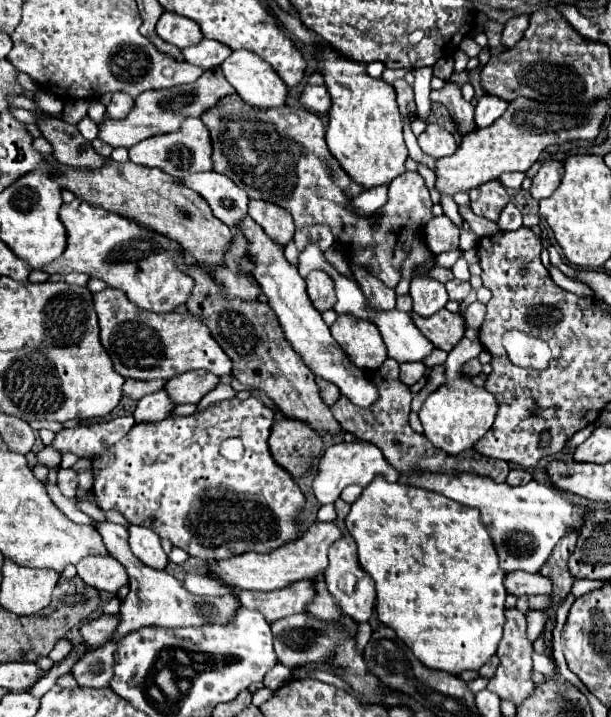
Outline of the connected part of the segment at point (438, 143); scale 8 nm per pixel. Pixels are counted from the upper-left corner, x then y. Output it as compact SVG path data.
M427 124L425 132L417 138L419 146L425 154L433 156L433 158L443 158L443 156L451 156L457 150L457 142L455 136L451 132L447 132L443 126L439 124Z

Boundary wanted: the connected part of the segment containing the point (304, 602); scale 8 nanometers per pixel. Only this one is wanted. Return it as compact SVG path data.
M299 580L293 582L291 586L285 586L283 590L275 592L251 592L251 590L241 590L239 592L239 602L249 608L257 610L267 618L267 622L275 622L281 618L287 618L291 614L303 612L317 596L317 590L311 580Z

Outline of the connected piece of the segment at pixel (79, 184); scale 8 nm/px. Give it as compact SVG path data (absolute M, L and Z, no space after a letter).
M111 158L99 168L69 168L59 164L57 170L59 172L55 172L55 176L51 174L51 178L55 178L61 188L71 190L77 198L85 198L85 202L93 206L133 218L155 232L167 234L177 240L197 262L223 262L223 254L229 248L233 232L219 218L215 218L207 202L203 202L203 198L199 198L199 194L191 188L183 186L179 178L131 160L115 162Z

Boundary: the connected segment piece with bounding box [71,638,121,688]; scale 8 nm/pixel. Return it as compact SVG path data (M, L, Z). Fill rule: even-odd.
M115 638L107 644L103 644L97 650L89 650L83 654L83 658L73 666L71 674L79 682L79 686L87 688L103 688L113 678L113 656L119 648L121 638Z

